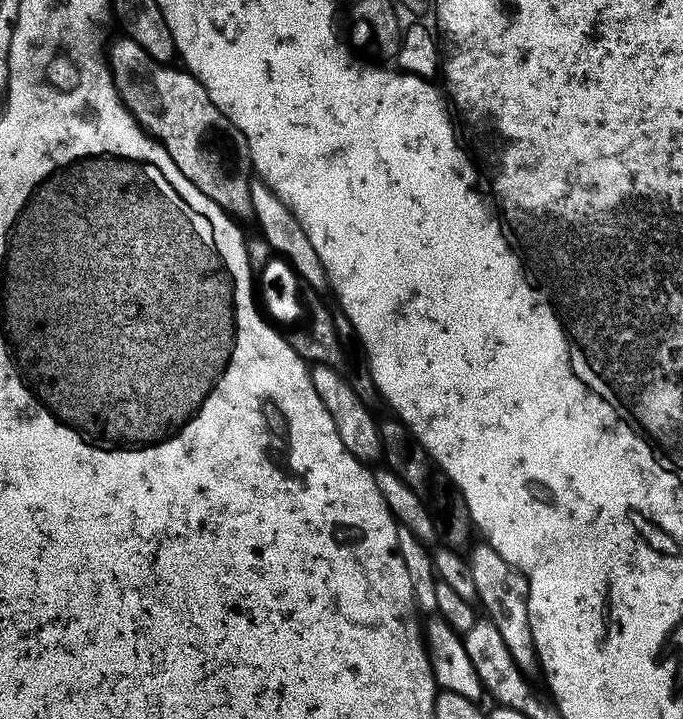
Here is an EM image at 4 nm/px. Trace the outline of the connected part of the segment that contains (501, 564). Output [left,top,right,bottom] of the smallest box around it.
[466,542,538,674]

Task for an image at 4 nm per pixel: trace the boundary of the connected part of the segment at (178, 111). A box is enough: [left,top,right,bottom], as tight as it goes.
[110,38,252,218]

